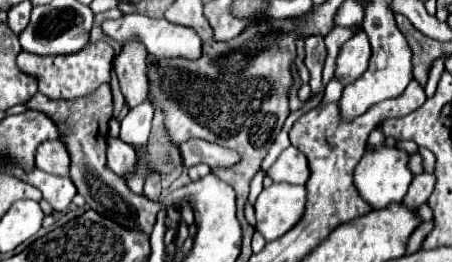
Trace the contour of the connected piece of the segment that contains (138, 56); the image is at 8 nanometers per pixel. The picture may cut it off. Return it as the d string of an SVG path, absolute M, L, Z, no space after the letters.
M128 43L114 61L114 73L120 83L126 105L132 109L148 99L148 77L146 77L146 51L142 43Z

